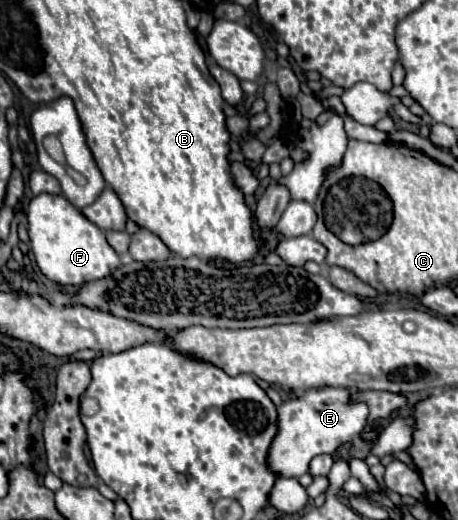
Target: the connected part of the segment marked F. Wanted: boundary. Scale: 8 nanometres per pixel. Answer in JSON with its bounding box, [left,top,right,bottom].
[26,194,120,286]

